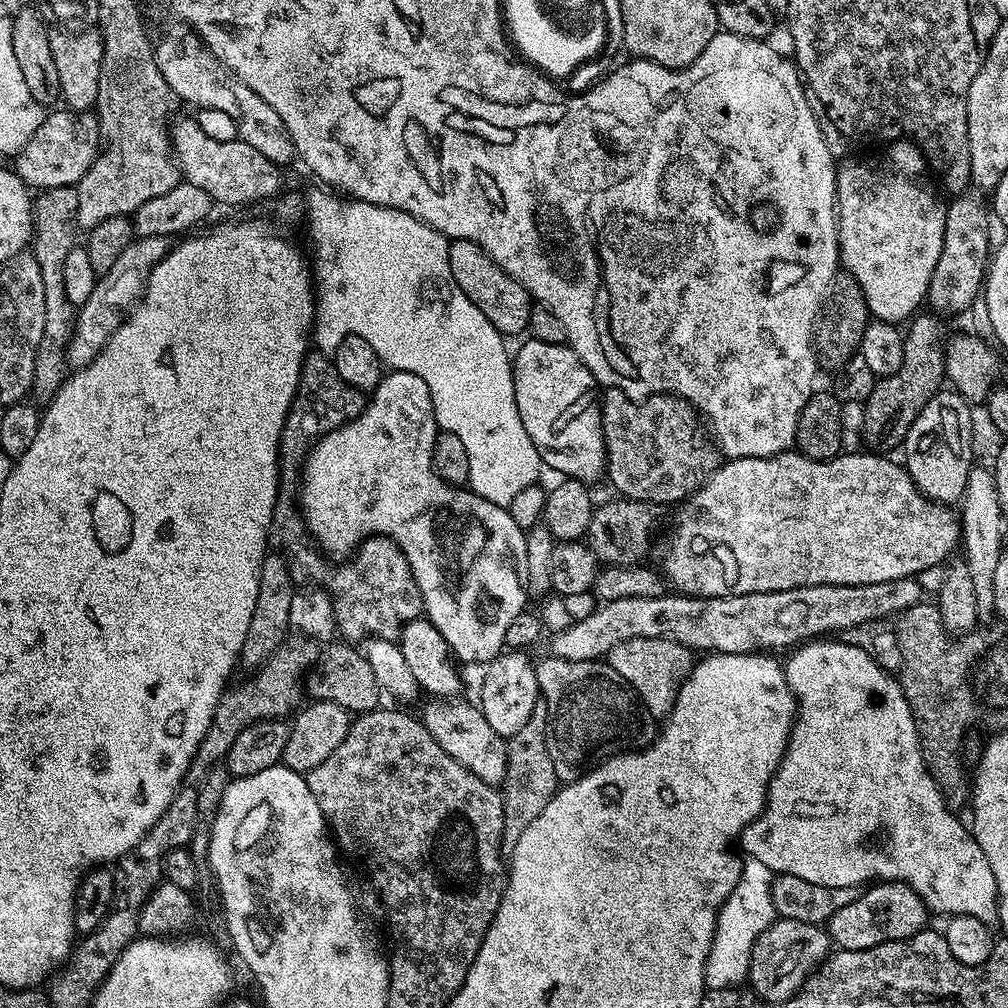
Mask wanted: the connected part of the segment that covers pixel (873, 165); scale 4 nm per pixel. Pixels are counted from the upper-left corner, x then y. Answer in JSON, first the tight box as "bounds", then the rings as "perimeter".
{"bounds":[836,140,946,325],"perimeter":[[[898,140],[887,145],[888,152],[880,157],[872,156],[869,160],[852,160],[848,158],[836,169],[836,214],[840,229],[840,264],[843,271],[848,272],[862,286],[864,301],[869,313],[877,320],[885,320],[888,324],[899,325],[900,320],[907,321],[915,317],[921,311],[922,305],[928,299],[928,287],[930,278],[934,274],[934,266],[938,266],[938,254],[942,254],[942,234],[946,230],[946,200],[943,200],[934,189],[931,188],[927,173],[930,172],[928,161],[922,158],[919,145]]]}

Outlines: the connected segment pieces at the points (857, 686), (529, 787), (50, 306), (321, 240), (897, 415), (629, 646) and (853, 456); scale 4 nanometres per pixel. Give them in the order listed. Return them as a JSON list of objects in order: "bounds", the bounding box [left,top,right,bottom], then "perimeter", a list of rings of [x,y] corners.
[{"bounds":[738,638,998,926],"perimeter":[[[817,638],[807,641],[799,645],[789,656],[792,657],[789,660],[785,659],[783,665],[786,682],[796,695],[796,721],[792,724],[792,733],[782,762],[768,787],[768,797],[762,814],[754,822],[750,822],[750,826],[746,826],[738,841],[739,847],[744,847],[751,859],[762,862],[774,874],[794,874],[794,878],[806,878],[806,882],[815,882],[817,886],[854,888],[868,886],[873,882],[908,884],[916,891],[918,898],[922,898],[929,913],[936,915],[937,912],[938,915],[944,916],[943,918],[969,916],[978,918],[989,926],[995,925],[998,920],[998,901],[994,870],[990,870],[990,862],[986,862],[986,854],[982,854],[982,846],[978,846],[969,825],[965,821],[963,824],[959,820],[961,817],[946,806],[934,778],[929,774],[926,762],[922,758],[912,711],[895,676],[887,672],[869,652],[853,644],[845,644],[840,638]]]},{"bounds":[502,702,558,858],"perimeter":[[[541,702],[534,706],[526,726],[513,736],[507,737],[508,753],[506,754],[506,774],[502,785],[502,810],[504,811],[504,855],[510,858],[514,854],[514,846],[518,846],[518,838],[546,810],[550,798],[558,791],[558,781],[554,774],[554,762],[550,762],[550,750],[546,746],[548,733],[548,715],[546,706]]]},{"bounds":[30,186,78,402],"perimeter":[[[58,186],[45,188],[35,197],[32,205],[32,235],[34,239],[30,244],[30,251],[42,270],[42,290],[46,290],[46,330],[44,341],[36,355],[36,369],[32,379],[32,392],[35,399],[47,402],[56,395],[60,385],[66,379],[66,349],[68,338],[72,335],[74,327],[74,305],[66,298],[64,285],[64,271],[66,258],[72,248],[77,247],[76,232],[78,225],[78,194],[73,186]]]},{"bounds":[310,194,542,506],"perimeter":[[[340,194],[328,195],[332,196],[322,197],[317,202],[316,209],[312,212],[313,244],[312,256],[310,255],[312,263],[310,271],[314,277],[316,294],[315,347],[325,354],[334,354],[338,350],[342,338],[357,336],[363,338],[366,342],[370,342],[374,354],[378,354],[380,361],[387,365],[389,369],[418,374],[418,378],[422,378],[422,382],[426,382],[426,390],[430,390],[430,402],[434,410],[437,429],[440,432],[458,434],[462,446],[466,446],[466,454],[470,457],[470,478],[467,487],[475,495],[486,498],[486,502],[507,506],[510,498],[516,497],[525,486],[535,484],[541,479],[542,461],[534,442],[530,442],[530,434],[526,434],[526,426],[522,426],[522,418],[518,414],[518,402],[514,398],[510,348],[508,352],[507,346],[504,345],[507,344],[505,337],[501,336],[498,330],[494,330],[494,326],[490,326],[486,314],[482,314],[482,310],[478,310],[478,306],[474,306],[474,302],[470,302],[470,298],[466,298],[466,294],[462,294],[462,286],[458,286],[458,282],[454,282],[454,274],[450,274],[450,254],[448,253],[450,241],[448,237],[438,230],[434,230],[426,222],[422,222],[397,208],[387,208],[370,202],[345,198]]]},{"bounds":[863,314,946,449],"perimeter":[[[936,314],[924,315],[917,315],[907,325],[909,328],[906,328],[904,332],[902,366],[898,366],[898,370],[893,376],[877,379],[874,390],[868,395],[868,399],[863,401],[864,440],[869,444],[865,444],[869,449],[899,449],[904,443],[910,426],[914,426],[914,418],[918,418],[918,414],[924,409],[926,402],[930,402],[930,398],[934,398],[945,383],[945,349],[942,347],[942,341],[946,336],[943,324],[945,321]]]},{"bounds":[606,638,693,720],"perimeter":[[[632,638],[611,648],[606,660],[624,682],[640,696],[645,708],[658,720],[667,719],[676,705],[679,684],[693,665],[691,649],[662,638]]]},{"bounds":[662,450,962,596],"perimeter":[[[789,450],[787,452],[779,452],[777,456],[763,456],[762,458],[732,458],[727,462],[721,463],[716,471],[709,476],[700,489],[687,500],[679,505],[680,513],[676,516],[676,521],[672,524],[672,533],[668,536],[668,545],[664,548],[664,570],[662,568],[662,576],[669,585],[673,584],[677,593],[685,596],[737,596],[738,594],[754,594],[755,592],[773,592],[774,590],[794,590],[802,586],[818,586],[819,584],[889,584],[892,580],[906,580],[909,578],[919,577],[919,572],[924,572],[927,568],[932,568],[935,564],[943,565],[945,561],[953,555],[952,551],[957,551],[958,545],[962,540],[962,527],[959,519],[951,512],[951,507],[943,504],[938,504],[934,500],[925,500],[924,495],[916,488],[916,483],[910,478],[907,468],[903,463],[892,460],[887,460],[887,455],[873,454],[871,451],[863,450],[864,452],[848,452],[845,451],[839,456],[835,456],[832,460],[812,460],[809,456],[804,456],[799,450]]]}]

